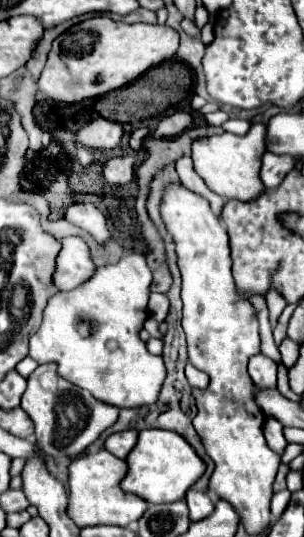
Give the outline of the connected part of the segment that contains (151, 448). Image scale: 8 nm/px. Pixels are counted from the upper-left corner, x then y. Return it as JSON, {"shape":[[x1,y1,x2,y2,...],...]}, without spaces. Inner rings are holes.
{"shape":[[167,429,139,431,139,441,129,453,127,463,129,473,123,479,123,491,135,493,149,503,175,503,183,499,207,469,205,461,195,453,195,449,179,433]]}

